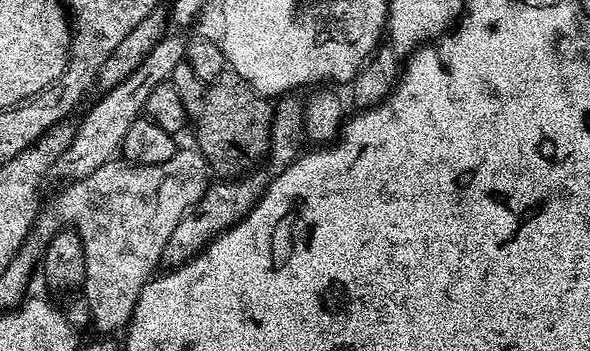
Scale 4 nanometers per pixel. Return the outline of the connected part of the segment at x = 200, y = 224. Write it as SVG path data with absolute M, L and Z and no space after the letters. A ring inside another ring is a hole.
M283 96L278 99L271 116L271 148L258 168L244 173L234 180L215 180L208 185L207 191L194 208L187 211L186 216L173 228L173 236L169 236L165 244L162 265L167 268L184 266L190 258L203 253L218 234L224 234L231 226L236 226L251 209L259 202L267 185L274 180L289 164L294 162L301 153L299 141L304 141L303 112L305 109L298 97ZM260 169L260 170L259 170ZM255 170L255 171L254 171ZM252 173L252 174L251 174Z

